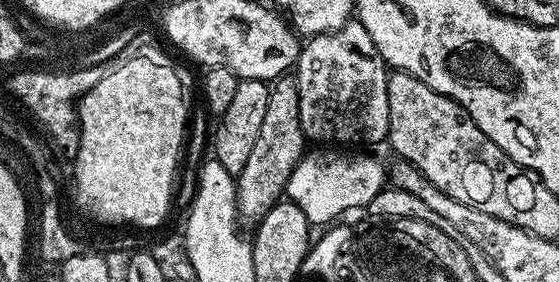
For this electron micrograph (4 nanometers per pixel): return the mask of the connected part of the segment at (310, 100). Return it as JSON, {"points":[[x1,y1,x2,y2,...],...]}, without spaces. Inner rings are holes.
{"points":[[356,20,345,22,338,30,327,34,315,34,310,42,301,47,296,63,296,77,300,92,300,124,307,139,314,144,333,144,338,148,374,148,377,142,387,141,388,124,388,88,386,79,388,67,382,61,372,36]]}

